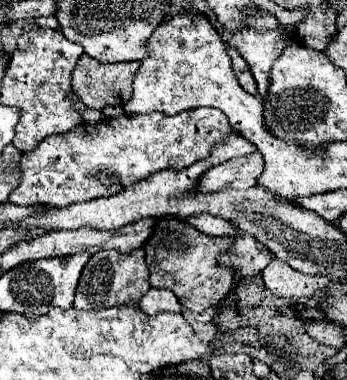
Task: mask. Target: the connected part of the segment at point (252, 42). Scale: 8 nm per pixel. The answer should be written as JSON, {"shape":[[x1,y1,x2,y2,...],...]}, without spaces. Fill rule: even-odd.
{"shape":[[278,28,270,32,266,30,264,32,256,32,256,30,234,32,228,44,248,62,256,78,258,92,262,98,266,98,268,72,270,72,272,62,282,54,286,46,286,28]]}

